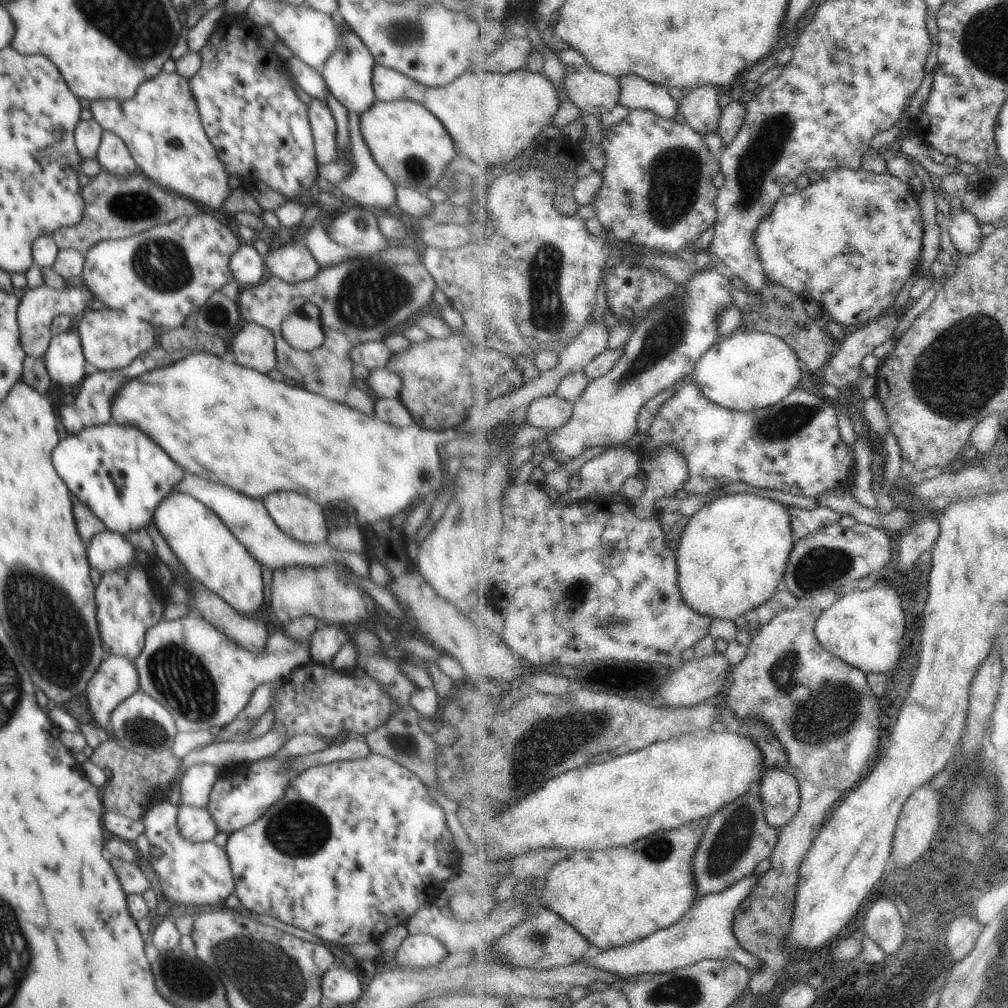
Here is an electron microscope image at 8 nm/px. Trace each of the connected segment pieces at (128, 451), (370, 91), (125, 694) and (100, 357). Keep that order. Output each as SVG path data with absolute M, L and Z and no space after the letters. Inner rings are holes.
M114 422L84 428L76 434L69 434L54 447L51 457L56 474L64 480L71 494L75 494L98 520L102 520L105 530L121 535L147 528L158 504L170 494L174 484L178 484L184 476L184 470L154 440L150 440L150 436L140 432L136 426L128 426L128 424L120 426ZM92 450L98 452L94 456L96 464L92 462Z
M344 28L341 31L340 46L324 62L321 73L330 94L337 98L347 112L361 116L377 101L372 82L374 70L375 60L366 45L358 38L356 33Z
M107 655L84 690L96 728L108 732L112 711L138 691L139 686L134 660Z
M99 306L98 309L90 308L84 312L77 333L86 362L96 366L98 371L113 371L127 367L143 352L154 348L157 344L155 330L148 322L128 322L122 316L118 316L114 310Z

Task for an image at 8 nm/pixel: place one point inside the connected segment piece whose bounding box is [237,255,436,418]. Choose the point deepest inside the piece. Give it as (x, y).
(364, 299)

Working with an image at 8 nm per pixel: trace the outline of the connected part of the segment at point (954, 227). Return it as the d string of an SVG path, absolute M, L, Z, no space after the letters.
M954 203L953 208L954 212L950 214L948 224L950 238L948 248L953 253L974 256L982 248L986 236L981 226L978 226L978 220L974 218L974 214L966 212L959 203Z

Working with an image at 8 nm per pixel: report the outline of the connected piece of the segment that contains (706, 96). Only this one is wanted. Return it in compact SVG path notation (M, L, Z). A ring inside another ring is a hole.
M702 86L702 88L693 88L685 90L686 97L681 101L681 111L687 122L690 123L696 132L700 132L704 136L716 134L720 130L720 121L723 118L723 111L720 108L720 92L715 86Z

